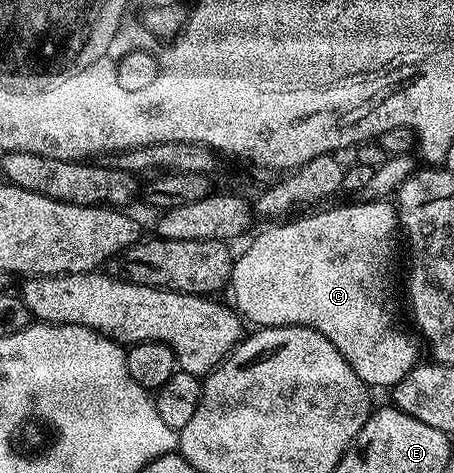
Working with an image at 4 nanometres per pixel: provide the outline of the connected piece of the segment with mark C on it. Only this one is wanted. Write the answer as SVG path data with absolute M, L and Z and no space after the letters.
M371 202L375 203L351 203L348 207L331 207L328 211L319 211L316 215L307 215L304 219L295 219L292 223L279 221L275 223L277 224L276 227L265 228L240 255L238 252L231 269L229 292L231 291L232 297L235 298L235 303L233 302L234 310L238 311L248 324L255 323L251 325L259 329L265 327L308 327L313 329L324 335L329 341L333 341L333 345L337 345L341 357L345 357L345 361L349 361L353 373L357 373L357 377L361 377L361 381L367 384L368 388L387 387L387 389L391 389L401 381L401 377L405 377L405 373L409 373L420 362L420 340L414 334L411 336L403 328L403 323L399 320L399 295L391 288L391 274L395 271L395 238L398 235L400 238L401 235L399 212L394 202Z

